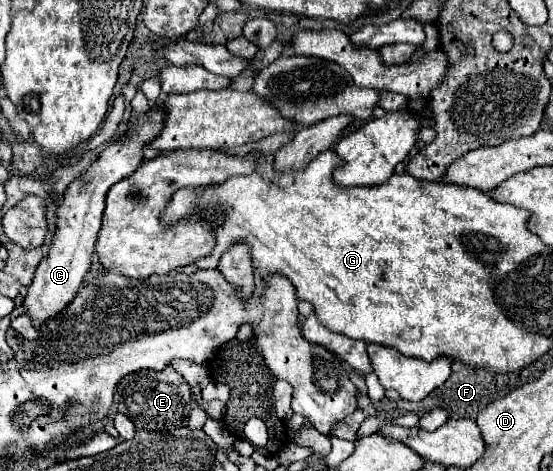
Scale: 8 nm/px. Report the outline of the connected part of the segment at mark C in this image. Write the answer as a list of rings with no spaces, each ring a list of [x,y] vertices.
[[[147,112],[137,120],[137,128],[131,136],[125,136],[119,142],[109,144],[101,152],[97,162],[85,174],[81,174],[77,182],[69,184],[69,190],[65,192],[65,198],[57,210],[57,232],[51,250],[37,266],[33,284],[27,288],[27,296],[21,304],[23,314],[31,318],[35,328],[61,314],[75,298],[93,262],[95,242],[105,210],[105,196],[113,184],[137,170],[137,166],[143,162],[143,146],[145,142],[149,142],[149,138],[153,138],[153,134],[157,134],[157,130],[161,130],[161,114]]]

